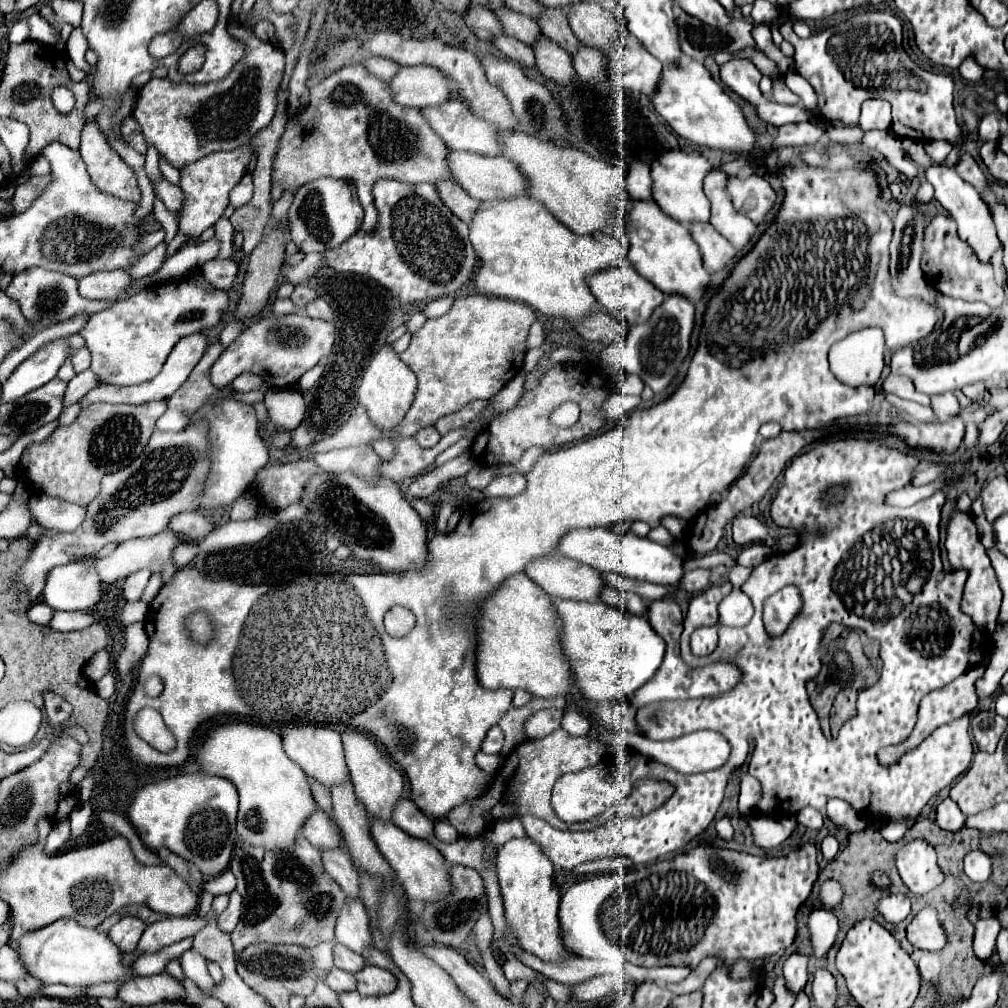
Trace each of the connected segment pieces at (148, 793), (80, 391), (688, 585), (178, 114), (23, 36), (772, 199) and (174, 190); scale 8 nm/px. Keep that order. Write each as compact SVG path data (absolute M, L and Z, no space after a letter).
M192 773L138 789L128 809L128 819L148 849L160 849L164 845L172 853L192 861L204 875L218 875L228 867L234 849L236 813L238 793L230 781Z
M86 369L82 373L78 373L66 387L66 393L64 393L64 407L70 407L72 403L76 403L80 397L84 397L88 391L92 391L94 387L98 385L96 381L96 375Z
M710 569L688 571L688 573L684 573L684 577L680 579L680 585L676 585L674 589L684 589L684 591L690 591L690 593L704 591L704 589L708 587L708 577L710 577Z
M230 21L228 33L248 45L248 55L232 69L232 73L218 83L208 85L188 85L188 83L172 83L170 79L150 79L138 95L134 105L132 117L140 123L146 145L156 147L160 157L164 157L172 167L184 169L198 159L218 153L218 151L232 151L246 145L262 127L266 127L276 111L276 91L284 77L284 53L266 41L260 41L252 31L244 29L240 23Z
M22 19L22 21L16 21L14 27L10 29L10 35L8 35L8 41L10 43L24 43L30 39L30 29L28 29L28 19Z
M756 173L746 179L728 177L726 189L738 213L744 213L754 223L768 223L768 213L776 205L776 193L766 179Z
M162 179L162 181L158 183L158 187L156 187L156 195L164 201L166 209L168 209L170 213L174 213L174 215L180 213L182 205L184 205L184 199L186 199L184 193L182 193L182 189L176 187L176 185L170 185L166 179Z

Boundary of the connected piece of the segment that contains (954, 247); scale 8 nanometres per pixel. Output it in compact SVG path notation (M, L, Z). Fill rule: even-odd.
M934 215L924 229L924 253L922 253L922 273L926 281L936 287L942 295L962 299L962 301L984 301L990 307L1000 307L1004 303L1004 289L996 283L990 265L982 265L974 251L958 239L956 223L948 215Z

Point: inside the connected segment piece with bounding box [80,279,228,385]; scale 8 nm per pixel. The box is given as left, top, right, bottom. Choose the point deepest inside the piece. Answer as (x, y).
(129, 342)

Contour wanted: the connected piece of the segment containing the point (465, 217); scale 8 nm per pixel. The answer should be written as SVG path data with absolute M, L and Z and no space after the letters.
M436 181L434 183L438 193L440 193L440 199L444 201L444 205L456 215L460 217L462 221L470 221L472 215L476 213L476 209L480 207L480 201L472 199L456 181Z

